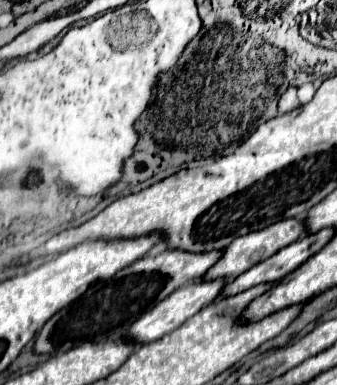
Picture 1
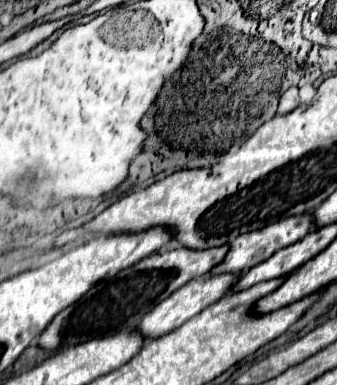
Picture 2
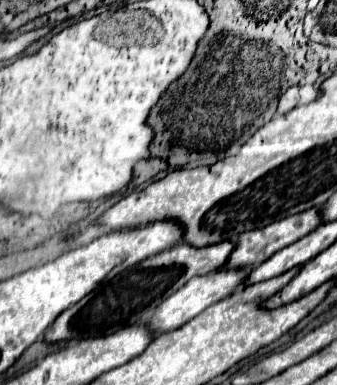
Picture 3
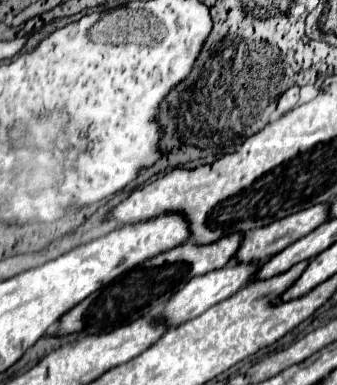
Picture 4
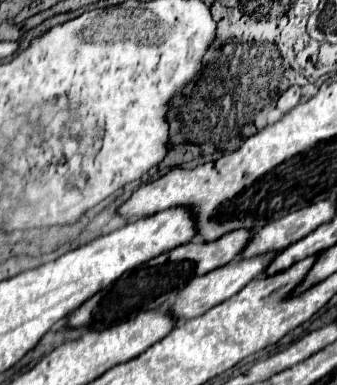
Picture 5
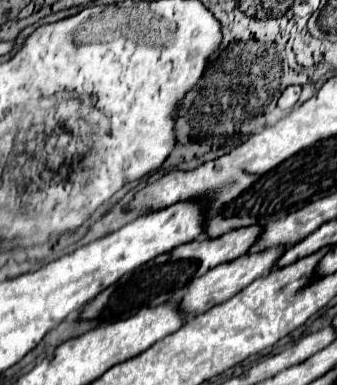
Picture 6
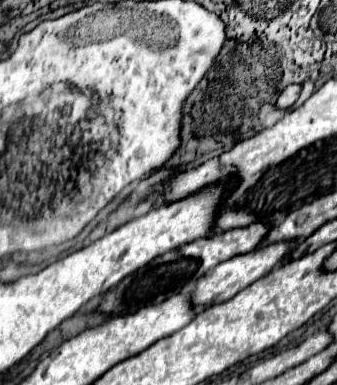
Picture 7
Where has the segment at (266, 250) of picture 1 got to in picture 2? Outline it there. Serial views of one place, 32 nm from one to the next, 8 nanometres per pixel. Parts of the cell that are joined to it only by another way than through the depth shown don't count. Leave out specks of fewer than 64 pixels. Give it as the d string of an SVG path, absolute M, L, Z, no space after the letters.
M304 214L304 216L290 216L288 220L278 220L262 230L256 230L256 232L248 232L244 236L238 236L230 248L228 248L228 254L226 258L216 266L212 268L210 274L242 274L244 270L250 270L252 266L268 260L274 252L278 252L280 248L286 248L288 244L294 244L298 242L302 236L306 236L308 232L314 230L314 224L312 224L312 216L310 214Z

